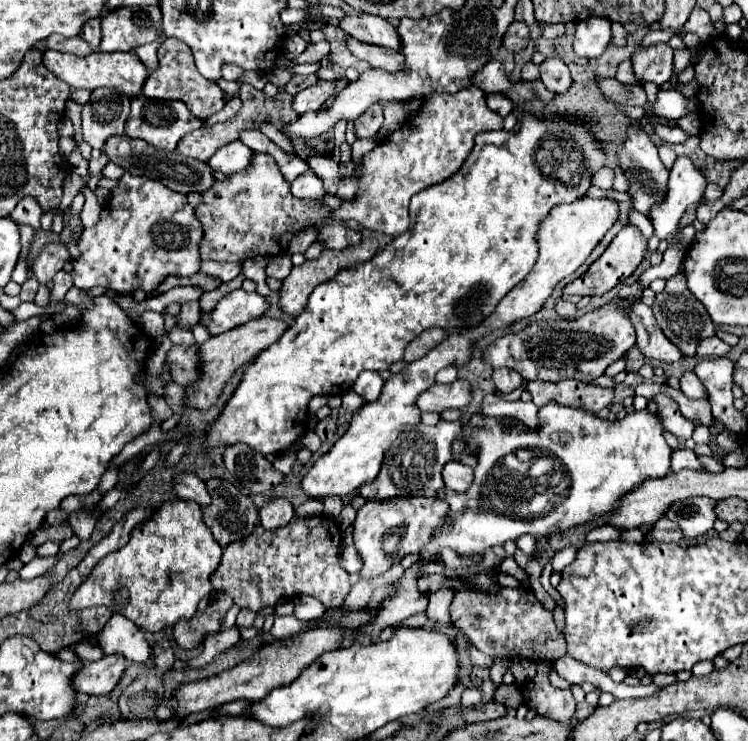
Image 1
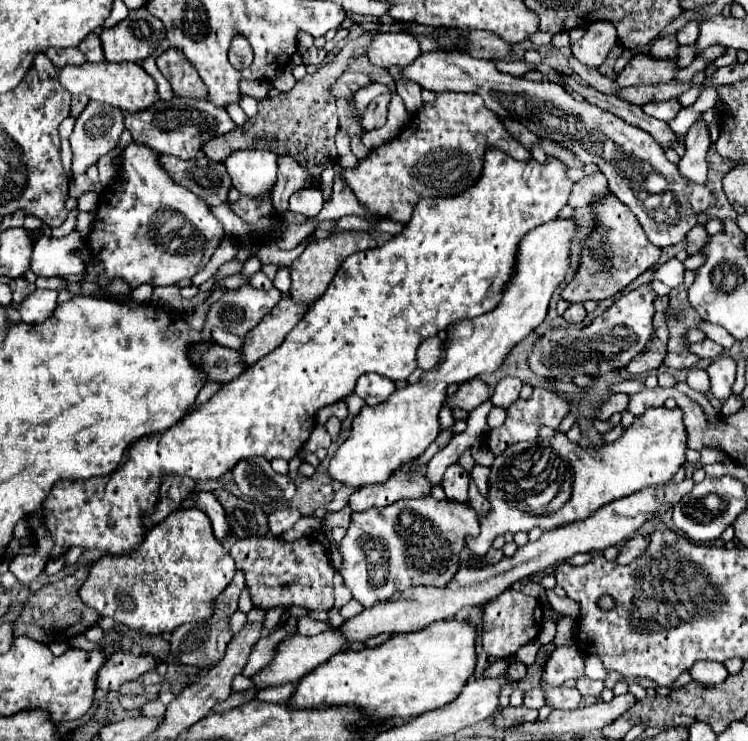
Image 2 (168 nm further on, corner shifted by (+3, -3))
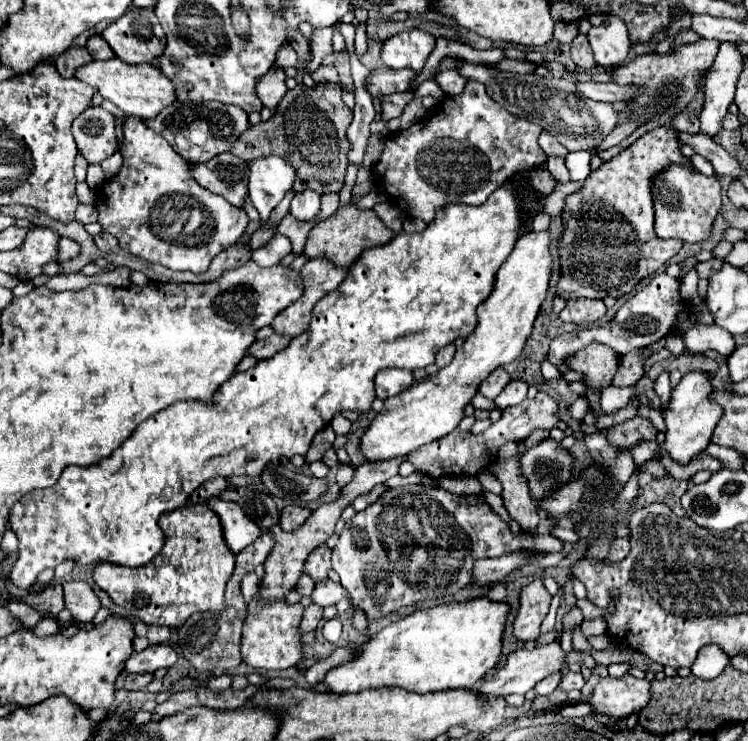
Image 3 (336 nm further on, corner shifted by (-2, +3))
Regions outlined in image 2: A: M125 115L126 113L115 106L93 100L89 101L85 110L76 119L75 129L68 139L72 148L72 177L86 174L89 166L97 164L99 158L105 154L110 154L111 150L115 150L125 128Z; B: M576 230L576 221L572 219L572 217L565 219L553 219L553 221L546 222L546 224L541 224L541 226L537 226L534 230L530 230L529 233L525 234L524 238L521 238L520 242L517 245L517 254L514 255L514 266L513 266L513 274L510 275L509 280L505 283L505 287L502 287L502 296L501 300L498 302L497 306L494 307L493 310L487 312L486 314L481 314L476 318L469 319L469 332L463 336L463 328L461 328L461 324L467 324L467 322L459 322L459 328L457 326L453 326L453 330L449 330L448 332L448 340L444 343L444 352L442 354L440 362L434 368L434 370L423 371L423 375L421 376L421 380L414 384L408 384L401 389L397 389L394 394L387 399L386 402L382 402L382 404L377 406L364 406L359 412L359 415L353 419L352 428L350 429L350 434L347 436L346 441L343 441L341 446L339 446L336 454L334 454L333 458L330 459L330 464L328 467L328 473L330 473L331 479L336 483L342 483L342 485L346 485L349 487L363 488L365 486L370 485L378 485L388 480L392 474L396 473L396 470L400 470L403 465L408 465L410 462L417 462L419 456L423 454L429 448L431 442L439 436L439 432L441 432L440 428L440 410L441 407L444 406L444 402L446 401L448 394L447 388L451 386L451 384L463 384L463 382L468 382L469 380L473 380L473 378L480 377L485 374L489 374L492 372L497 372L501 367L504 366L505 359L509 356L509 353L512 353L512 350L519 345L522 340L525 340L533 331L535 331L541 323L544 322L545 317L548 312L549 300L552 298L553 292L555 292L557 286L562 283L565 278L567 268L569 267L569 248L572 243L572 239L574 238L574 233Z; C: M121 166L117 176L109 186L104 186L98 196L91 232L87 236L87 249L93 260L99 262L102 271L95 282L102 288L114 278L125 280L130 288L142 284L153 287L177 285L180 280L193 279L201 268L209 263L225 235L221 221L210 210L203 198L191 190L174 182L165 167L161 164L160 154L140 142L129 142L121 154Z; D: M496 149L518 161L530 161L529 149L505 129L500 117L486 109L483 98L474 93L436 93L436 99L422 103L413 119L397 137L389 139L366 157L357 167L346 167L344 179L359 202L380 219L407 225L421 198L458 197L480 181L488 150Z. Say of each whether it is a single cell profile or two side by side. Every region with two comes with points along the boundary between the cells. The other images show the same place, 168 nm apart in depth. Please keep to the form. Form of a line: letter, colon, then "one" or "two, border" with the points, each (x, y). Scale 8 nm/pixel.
A: one
B: one
C: one
D: one

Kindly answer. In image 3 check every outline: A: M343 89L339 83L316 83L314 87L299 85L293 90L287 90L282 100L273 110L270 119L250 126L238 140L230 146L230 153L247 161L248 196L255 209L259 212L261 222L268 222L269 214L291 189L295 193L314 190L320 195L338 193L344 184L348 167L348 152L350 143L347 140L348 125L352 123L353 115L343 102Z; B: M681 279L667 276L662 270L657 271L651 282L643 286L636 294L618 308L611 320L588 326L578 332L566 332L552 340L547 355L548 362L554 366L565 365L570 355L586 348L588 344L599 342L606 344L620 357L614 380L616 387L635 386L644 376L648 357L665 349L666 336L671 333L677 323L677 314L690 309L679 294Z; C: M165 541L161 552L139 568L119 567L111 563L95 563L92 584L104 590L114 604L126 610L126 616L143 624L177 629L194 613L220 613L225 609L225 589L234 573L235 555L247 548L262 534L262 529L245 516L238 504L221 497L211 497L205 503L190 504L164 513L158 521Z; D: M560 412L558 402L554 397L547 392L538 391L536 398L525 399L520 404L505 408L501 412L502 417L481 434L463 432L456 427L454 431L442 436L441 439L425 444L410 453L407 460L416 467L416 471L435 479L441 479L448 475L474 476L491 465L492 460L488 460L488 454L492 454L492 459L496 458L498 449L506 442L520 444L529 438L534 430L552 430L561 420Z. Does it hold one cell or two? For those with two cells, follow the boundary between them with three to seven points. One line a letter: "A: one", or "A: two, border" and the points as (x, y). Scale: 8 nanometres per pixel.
A: two, border (247, 161), (259, 158), (262, 155), (279, 155), (294, 170), (293, 188)
B: two, border (665, 337), (661, 337), (649, 346), (628, 351), (620, 357)
C: two, border (206, 502), (219, 519), (223, 540), (234, 555)
D: one

